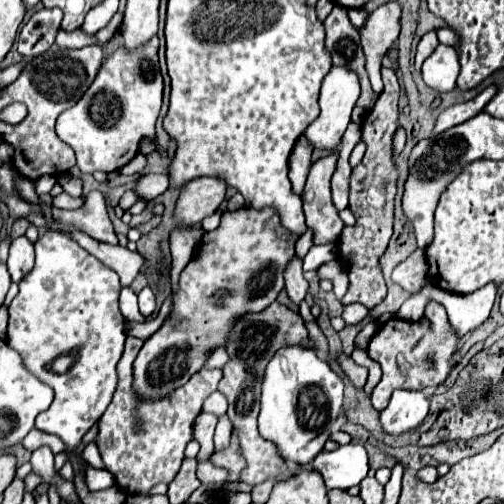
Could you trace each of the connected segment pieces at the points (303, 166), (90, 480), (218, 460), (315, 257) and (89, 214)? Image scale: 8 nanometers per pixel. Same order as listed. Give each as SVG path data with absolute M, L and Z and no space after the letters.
M299 137L299 141L295 143L293 147L293 153L289 157L289 172L288 177L293 183L294 193L303 191L303 185L305 185L305 179L307 179L307 171L309 171L309 165L311 165L311 145L307 143L305 137Z
M87 468L85 482L88 489L92 492L107 489L114 485L113 475L106 469Z
M233 433L233 437L231 437L229 449L214 452L211 459L215 466L229 469L229 481L239 481L239 473L241 473L241 469L245 467L245 459L243 459L243 455L241 455L241 451L239 451L235 433Z
M331 243L331 245L313 245L309 249L309 253L305 255L305 259L303 259L303 271L317 269L323 263L333 261L333 259L337 259L337 245L335 243Z
M91 191L83 199L81 209L75 209L75 211L57 209L51 205L51 215L59 223L69 223L97 241L117 245L117 235L115 235L115 229L107 211L107 201L101 191Z

